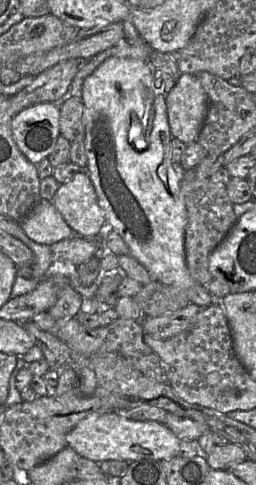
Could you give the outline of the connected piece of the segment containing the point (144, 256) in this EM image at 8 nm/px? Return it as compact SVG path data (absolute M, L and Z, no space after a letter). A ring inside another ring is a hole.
M109 57L105 61L103 61L92 74L87 76L83 82L82 86L82 102L84 105L84 123L86 127L85 132L85 148L86 154L88 158L87 164L87 172L90 176L92 184L94 186L99 206L105 212L106 216L106 224L109 224L113 230L118 232L126 244L130 249L130 255L134 257L139 263L141 263L149 272L153 281L158 281L164 285L170 285L174 287L178 287L185 291L190 303L196 304L201 308L206 308L213 303L219 303L222 298L216 298L211 295L208 288L197 283L190 275L188 268L186 266L185 259L185 249L184 249L184 241L185 241L185 227L187 224L187 212L185 203L183 200L183 196L180 188L180 171L176 171L173 166L173 162L171 159L171 139L172 134L170 131L167 107L166 107L166 93L159 91L155 87L155 77L154 71L150 66L149 62L141 59L132 59L132 58L119 58L119 57ZM132 125L135 125L136 130L142 130L143 133L147 136L148 146L143 151L137 151L130 144L130 135L129 130Z

